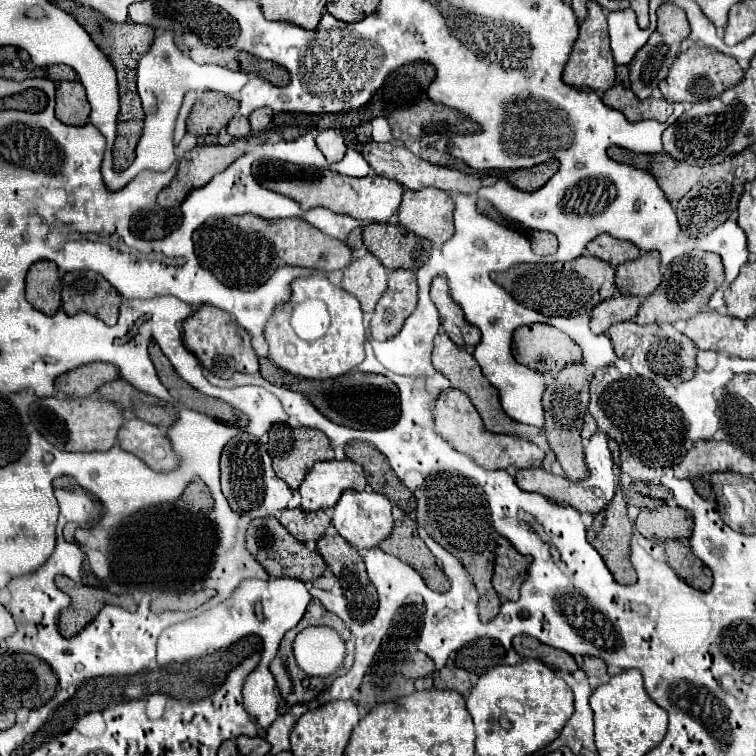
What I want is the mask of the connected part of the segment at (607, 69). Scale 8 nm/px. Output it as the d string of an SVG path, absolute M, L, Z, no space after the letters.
M590 2L588 4L588 16L584 22L580 22L580 36L572 48L572 54L570 54L570 60L564 68L562 80L570 86L576 86L576 88L590 88L596 92L606 92L608 88L614 86L614 78L616 78L614 68L616 68L616 62L612 58L610 44L608 44L606 12L598 4Z

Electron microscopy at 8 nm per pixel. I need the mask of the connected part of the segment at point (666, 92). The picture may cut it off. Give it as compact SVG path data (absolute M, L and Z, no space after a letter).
M694 44L688 52L680 54L674 60L666 80L660 84L660 92L668 102L700 102L700 100L720 96L724 90L736 86L742 78L744 72L734 58Z

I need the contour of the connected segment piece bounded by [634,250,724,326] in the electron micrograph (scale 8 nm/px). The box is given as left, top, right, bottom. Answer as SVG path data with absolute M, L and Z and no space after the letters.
M688 252L686 256L680 256L674 260L674 264L668 264L660 286L642 302L634 322L636 324L662 324L662 322L678 322L678 320L688 320L700 310L706 308L710 296L720 288L724 282L724 268L720 256L714 256L712 252Z

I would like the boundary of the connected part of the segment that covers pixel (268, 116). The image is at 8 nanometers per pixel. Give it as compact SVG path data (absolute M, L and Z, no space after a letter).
M258 108L258 110L254 110L252 114L250 114L250 126L252 126L252 132L264 132L266 128L268 128L268 124L272 122L272 116L274 116L274 112L270 110L270 108Z

